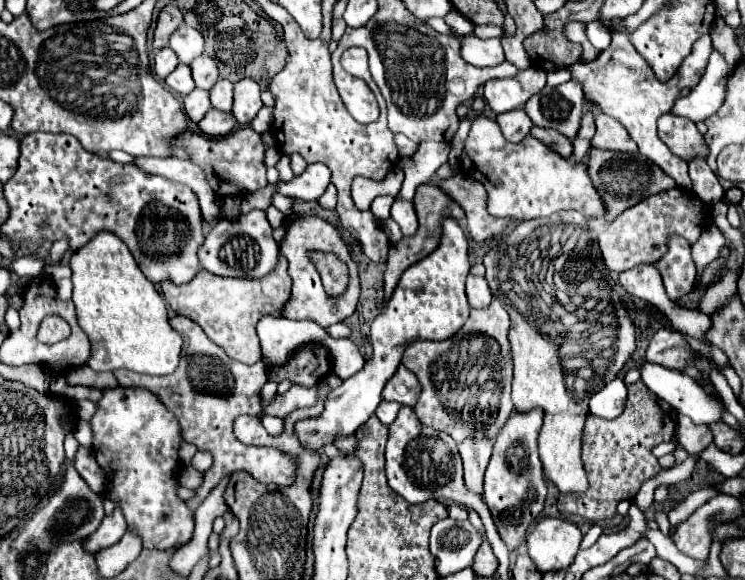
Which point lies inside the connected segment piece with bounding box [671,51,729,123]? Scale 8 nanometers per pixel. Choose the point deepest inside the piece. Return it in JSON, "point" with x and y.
{"point":[705,99]}

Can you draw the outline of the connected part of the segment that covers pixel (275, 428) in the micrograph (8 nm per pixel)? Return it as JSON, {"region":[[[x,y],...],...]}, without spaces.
{"region":[[[263,413],[261,421],[270,435],[279,435],[283,431],[283,420],[281,418],[276,419],[274,416]]]}

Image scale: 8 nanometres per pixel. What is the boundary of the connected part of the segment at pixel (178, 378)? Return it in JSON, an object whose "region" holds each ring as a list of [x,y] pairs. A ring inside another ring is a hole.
{"region":[[[175,315],[169,319],[171,327],[181,333],[183,349],[181,361],[175,373],[169,377],[149,377],[133,371],[117,369],[113,371],[115,379],[121,387],[141,387],[149,389],[179,421],[181,437],[187,443],[193,443],[199,451],[209,451],[213,455],[213,465],[203,473],[201,487],[195,489],[195,497],[185,501],[189,509],[197,509],[201,501],[219,485],[223,477],[233,471],[247,471],[261,483],[277,483],[289,485],[295,477],[295,457],[271,447],[247,446],[239,443],[233,435],[233,419],[243,413],[253,413],[261,417],[261,399],[259,391],[267,381],[265,363],[257,361],[257,365],[243,365],[233,361],[219,345],[205,337],[203,329],[187,317]]]}

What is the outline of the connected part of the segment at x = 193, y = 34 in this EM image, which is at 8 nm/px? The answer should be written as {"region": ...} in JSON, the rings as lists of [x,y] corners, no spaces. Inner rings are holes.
{"region":[[[181,25],[169,39],[169,47],[179,57],[179,63],[189,65],[195,57],[203,53],[203,35],[187,25]]]}

